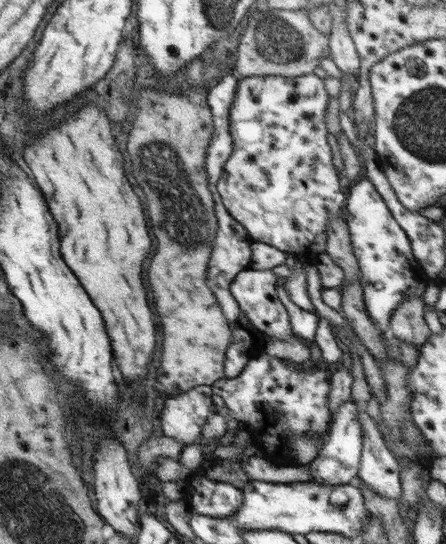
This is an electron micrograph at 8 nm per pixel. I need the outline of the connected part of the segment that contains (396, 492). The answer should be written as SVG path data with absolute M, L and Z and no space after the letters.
M364 411L357 413L361 431L361 454L357 476L374 495L386 499L398 499L401 496L399 465L397 458L388 449L373 419Z

